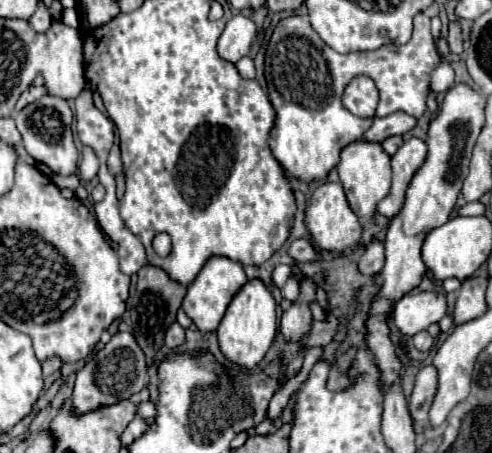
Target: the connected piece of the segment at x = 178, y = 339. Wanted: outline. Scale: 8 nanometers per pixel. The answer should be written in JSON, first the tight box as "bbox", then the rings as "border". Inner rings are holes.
{"bbox":[165,323,187,349],"border":[[[173,323],[173,327],[165,333],[165,345],[167,345],[169,349],[177,349],[177,347],[181,347],[185,341],[187,341],[187,339],[185,339],[185,329],[183,329],[179,323]]]}

